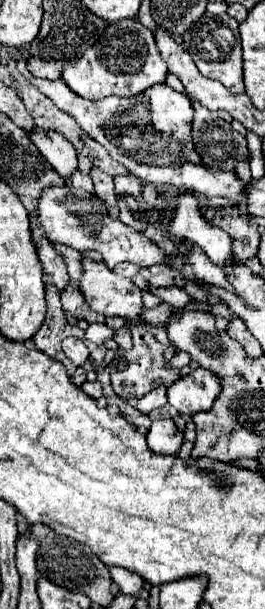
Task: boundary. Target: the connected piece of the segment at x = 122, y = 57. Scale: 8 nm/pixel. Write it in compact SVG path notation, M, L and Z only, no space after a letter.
M136 18L118 20L104 30L104 36L98 38L76 62L70 62L62 70L62 80L82 98L102 100L106 96L136 96L154 84L166 80L168 68L156 50L152 32L142 26Z

